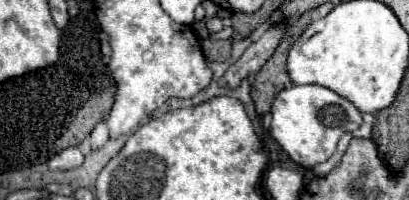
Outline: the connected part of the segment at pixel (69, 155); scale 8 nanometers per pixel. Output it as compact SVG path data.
M69 147L65 151L61 151L59 155L55 155L53 159L49 159L49 169L75 169L83 163L83 153L79 151L79 147Z

